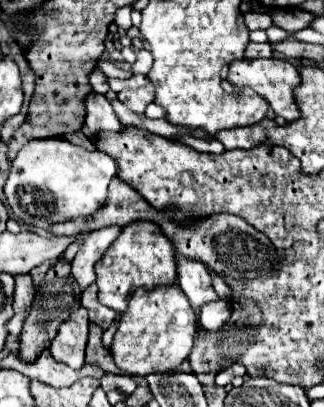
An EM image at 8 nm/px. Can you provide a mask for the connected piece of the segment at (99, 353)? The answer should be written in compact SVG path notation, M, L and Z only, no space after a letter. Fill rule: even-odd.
M90 324L90 336L88 336L88 348L86 348L86 362L90 364L98 364L104 372L116 374L116 376L126 376L126 372L118 372L110 350L102 346L102 328L98 328L98 324Z

